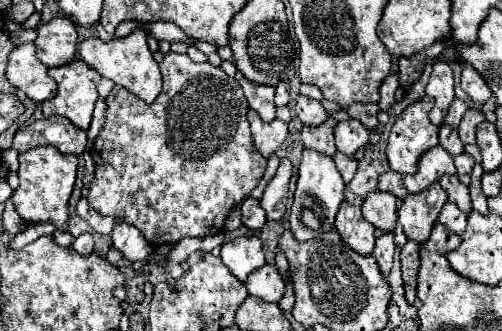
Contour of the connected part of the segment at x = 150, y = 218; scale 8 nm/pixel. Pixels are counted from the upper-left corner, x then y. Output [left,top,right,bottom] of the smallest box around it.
[89,52,267,244]

